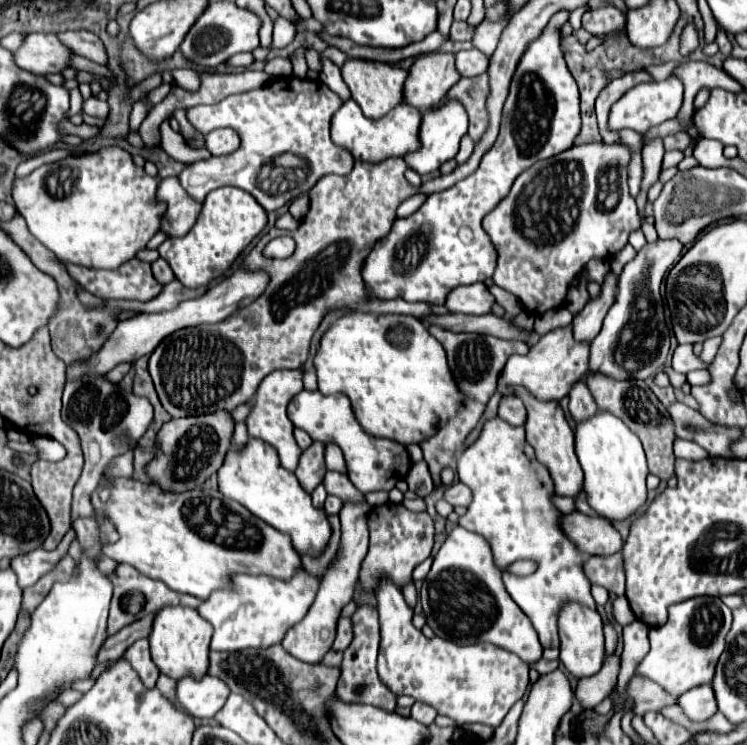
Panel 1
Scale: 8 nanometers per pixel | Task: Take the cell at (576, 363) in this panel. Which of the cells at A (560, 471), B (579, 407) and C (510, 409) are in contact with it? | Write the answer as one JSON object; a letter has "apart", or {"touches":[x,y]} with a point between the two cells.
{"A":{"touches":[537,398]},"B":{"touches":[573,384]},"C":{"touches":[509,395]}}

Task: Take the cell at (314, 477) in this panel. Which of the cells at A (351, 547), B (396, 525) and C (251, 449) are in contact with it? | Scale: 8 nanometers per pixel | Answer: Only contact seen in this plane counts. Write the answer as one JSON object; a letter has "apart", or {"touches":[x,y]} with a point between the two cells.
{"A":"apart","B":"apart","C":{"touches":[300,484]}}

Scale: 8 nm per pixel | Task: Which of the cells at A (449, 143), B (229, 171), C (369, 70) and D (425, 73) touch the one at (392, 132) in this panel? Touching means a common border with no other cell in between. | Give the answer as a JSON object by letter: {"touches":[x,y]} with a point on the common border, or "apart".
{"A":{"touches":[417,137]},"B":{"touches":[337,142]},"C":{"touches":[366,115]},"D":{"touches":[411,106]}}

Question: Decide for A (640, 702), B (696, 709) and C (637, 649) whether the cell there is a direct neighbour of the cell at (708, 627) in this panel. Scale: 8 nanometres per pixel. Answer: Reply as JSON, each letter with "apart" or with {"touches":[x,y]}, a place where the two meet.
{"A":{"touches":[657,685]},"B":{"touches":[692,688]},"C":{"touches":[646,653]}}

